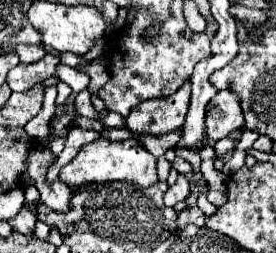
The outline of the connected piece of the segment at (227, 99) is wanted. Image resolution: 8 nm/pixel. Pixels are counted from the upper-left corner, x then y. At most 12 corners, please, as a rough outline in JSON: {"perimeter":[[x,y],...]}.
{"perimeter":[[220,90],[206,104],[210,140],[244,126],[238,96]]}

